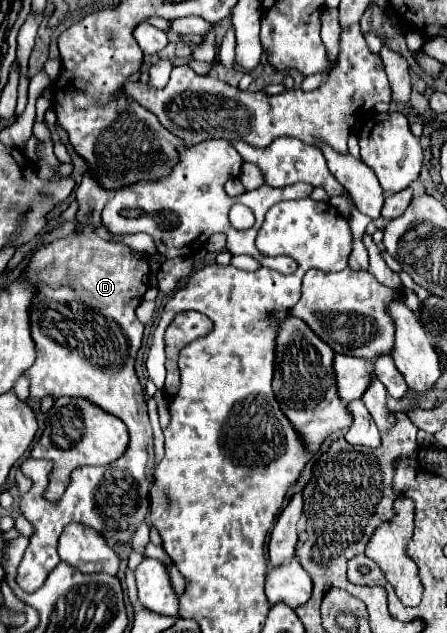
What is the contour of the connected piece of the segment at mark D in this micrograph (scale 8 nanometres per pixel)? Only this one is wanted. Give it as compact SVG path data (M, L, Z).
M85 174L75 192L79 204L75 216L79 232L39 248L19 276L29 280L35 288L29 322L37 358L25 372L31 378L31 400L41 400L47 394L55 394L55 398L91 398L99 408L121 418L129 430L125 454L107 466L75 468L59 502L47 502L43 498L51 462L27 458L21 464L21 472L33 480L33 486L21 498L19 508L35 526L35 534L29 538L27 552L17 572L19 586L25 592L35 592L59 562L57 540L67 524L81 522L93 526L107 540L129 542L137 524L145 520L149 510L149 486L155 456L153 432L143 388L133 368L143 339L143 324L137 320L135 308L149 286L149 262L147 254L125 244L109 244L95 234L95 228L101 223L102 210L113 194L103 192L103 188Z

